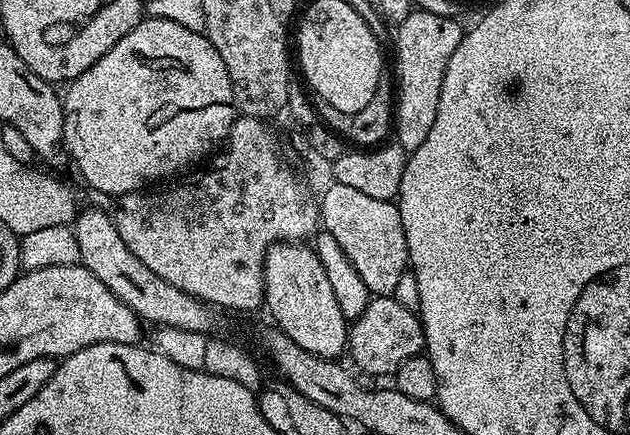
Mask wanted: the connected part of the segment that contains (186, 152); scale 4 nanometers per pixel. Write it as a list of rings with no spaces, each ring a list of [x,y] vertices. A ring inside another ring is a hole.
[[[147,16],[112,51],[108,51],[88,71],[65,86],[62,103],[62,144],[74,160],[78,173],[98,193],[121,199],[143,188],[142,181],[170,177],[226,140],[236,120],[234,88],[220,51],[212,47],[205,33],[188,31],[172,19]]]

